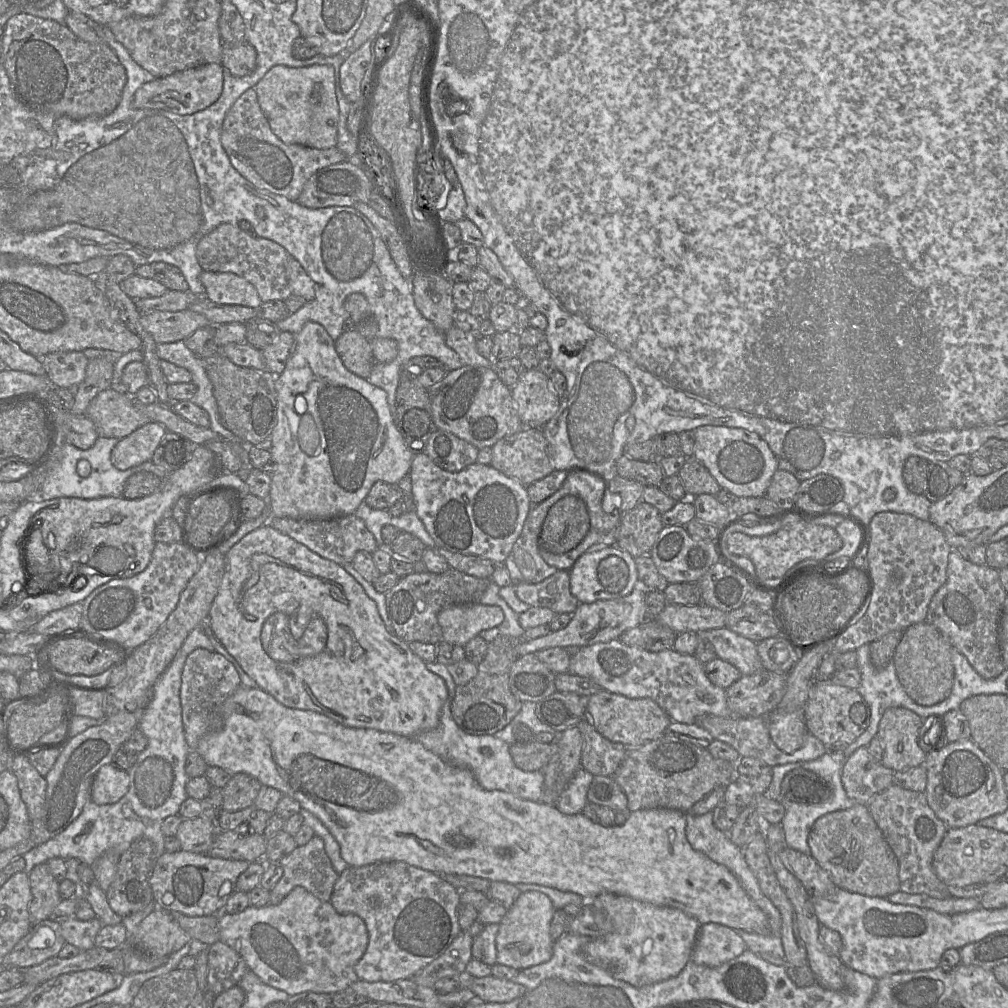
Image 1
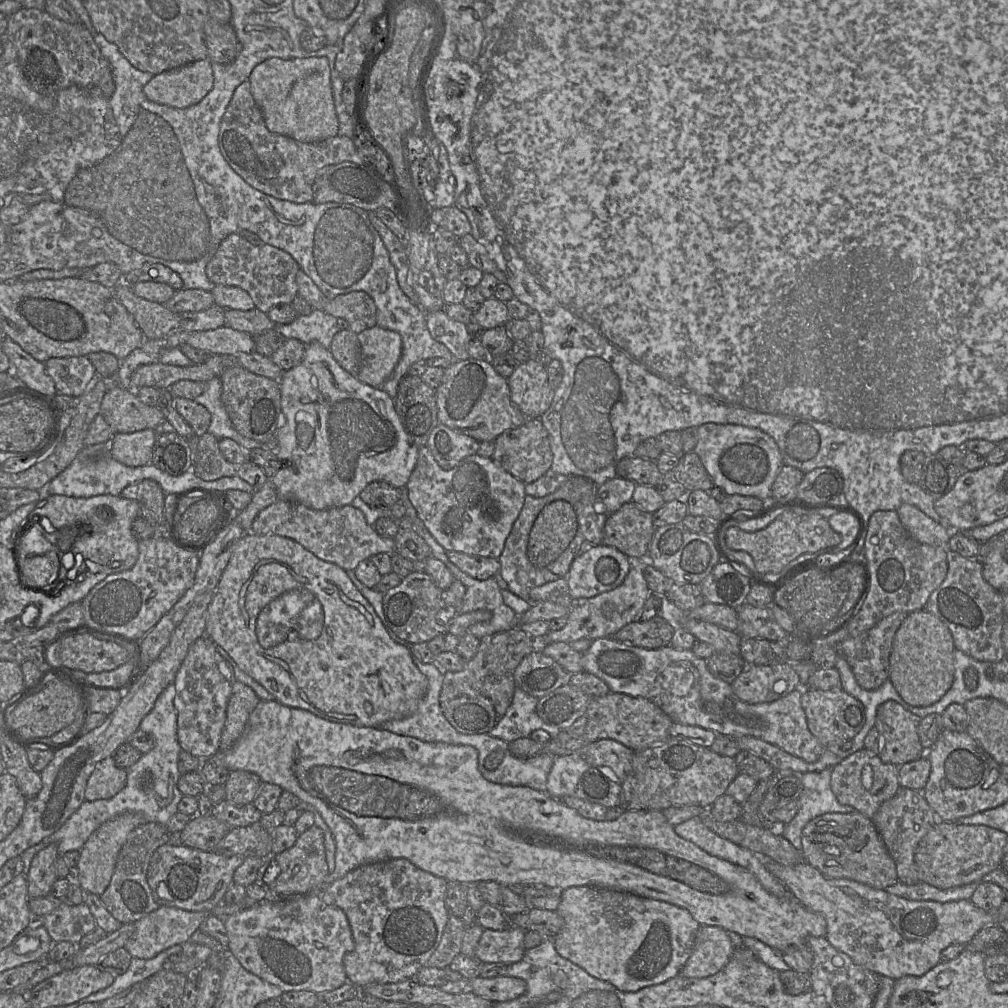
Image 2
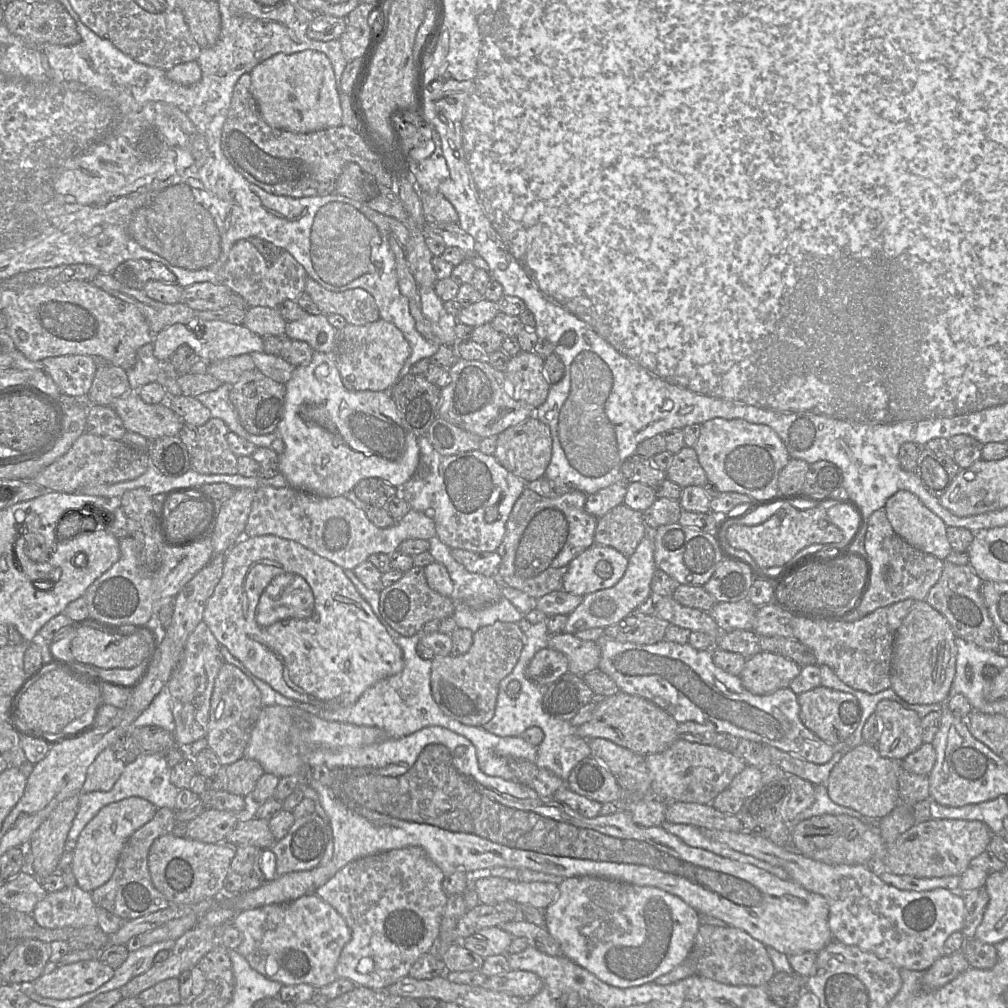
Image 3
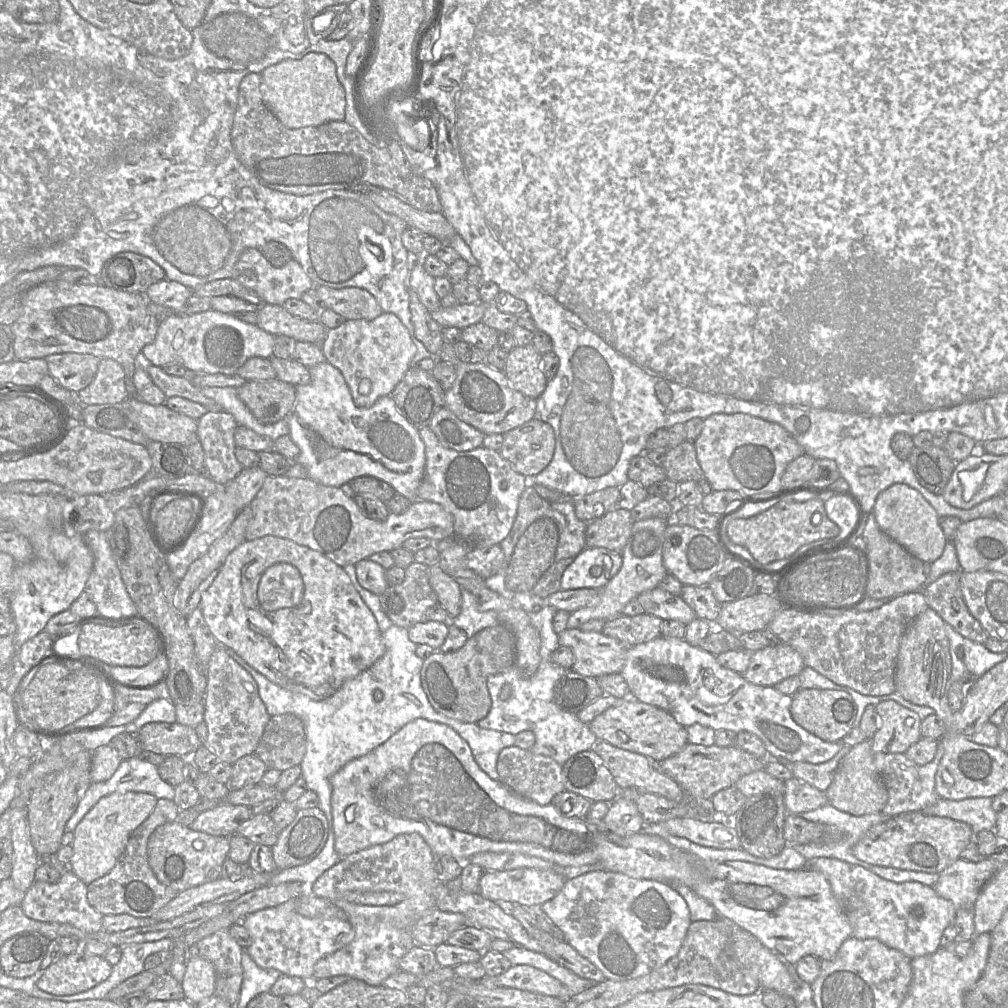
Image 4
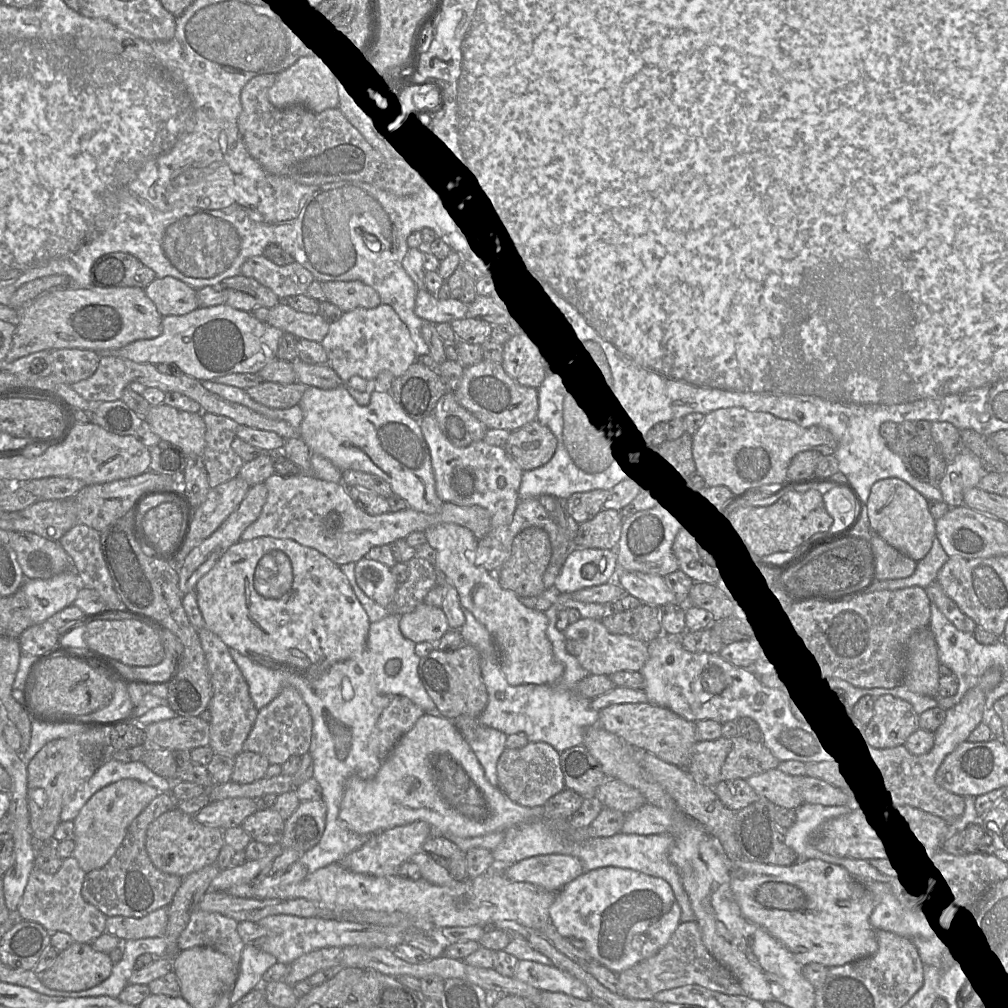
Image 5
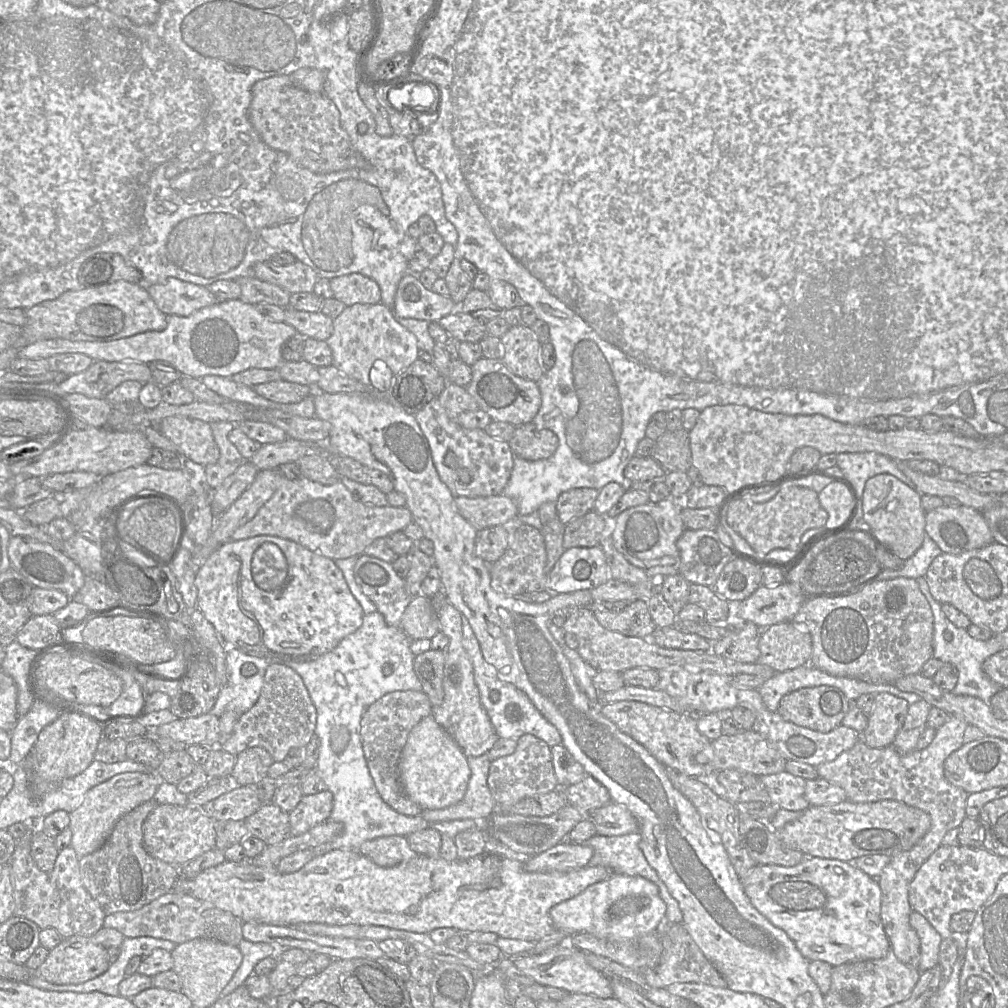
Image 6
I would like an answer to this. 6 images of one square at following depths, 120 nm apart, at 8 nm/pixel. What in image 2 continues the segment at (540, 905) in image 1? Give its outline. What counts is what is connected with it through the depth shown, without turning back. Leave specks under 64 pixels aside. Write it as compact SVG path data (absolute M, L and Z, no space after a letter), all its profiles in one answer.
M516 925L508 930L485 929L475 949L475 955L484 963L501 962L510 965L519 962L524 954L526 930Z

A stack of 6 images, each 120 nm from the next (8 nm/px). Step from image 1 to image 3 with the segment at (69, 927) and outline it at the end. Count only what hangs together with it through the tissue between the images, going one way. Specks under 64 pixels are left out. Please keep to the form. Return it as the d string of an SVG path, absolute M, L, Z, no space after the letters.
M78 885L47 893L31 915L39 926L49 929L98 926L97 905L91 892L82 890Z

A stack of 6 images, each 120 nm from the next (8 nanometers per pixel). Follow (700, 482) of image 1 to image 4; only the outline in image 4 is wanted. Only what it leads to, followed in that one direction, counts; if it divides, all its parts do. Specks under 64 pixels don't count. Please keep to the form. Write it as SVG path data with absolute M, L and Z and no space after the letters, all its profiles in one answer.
M685 440L675 447L669 447L662 463L666 478L680 483L683 481L699 481L704 477L698 463L694 443Z

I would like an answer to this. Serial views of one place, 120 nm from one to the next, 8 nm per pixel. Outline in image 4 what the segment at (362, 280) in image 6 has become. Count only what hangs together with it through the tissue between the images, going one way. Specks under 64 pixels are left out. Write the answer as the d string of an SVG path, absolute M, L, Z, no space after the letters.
M327 286L314 288L325 307L346 320L373 320L383 313L374 296L365 289L355 287L334 289Z

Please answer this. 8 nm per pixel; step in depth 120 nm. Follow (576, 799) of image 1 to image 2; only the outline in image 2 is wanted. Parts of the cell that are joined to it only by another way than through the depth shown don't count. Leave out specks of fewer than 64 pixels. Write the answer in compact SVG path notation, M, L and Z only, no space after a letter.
M579 752L555 757L547 777L546 792L558 800L573 796L581 776L589 767Z

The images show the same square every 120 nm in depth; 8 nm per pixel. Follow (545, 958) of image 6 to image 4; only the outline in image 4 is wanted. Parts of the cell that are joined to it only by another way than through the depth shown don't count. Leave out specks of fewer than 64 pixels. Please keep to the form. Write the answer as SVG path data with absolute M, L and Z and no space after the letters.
M513 965L506 972L497 976L496 980L500 987L553 996L565 1002L572 997L570 990L559 980L529 965Z

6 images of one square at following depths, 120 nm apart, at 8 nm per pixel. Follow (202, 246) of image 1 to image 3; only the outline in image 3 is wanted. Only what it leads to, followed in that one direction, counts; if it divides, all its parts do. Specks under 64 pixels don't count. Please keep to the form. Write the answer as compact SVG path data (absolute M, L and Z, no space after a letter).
M246 239L238 240L231 248L222 268L222 284L239 295L246 308L263 306L276 308L285 300L295 301L305 290L308 275L301 264L286 250L275 261L266 260Z

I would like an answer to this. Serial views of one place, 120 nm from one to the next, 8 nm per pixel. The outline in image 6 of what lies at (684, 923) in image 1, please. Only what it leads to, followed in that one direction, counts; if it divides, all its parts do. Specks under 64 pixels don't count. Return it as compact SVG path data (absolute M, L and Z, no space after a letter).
M613 873L607 879L588 886L575 897L552 907L549 914L555 931L521 954L540 954L552 946L567 943L567 939L583 932L614 942L627 941L655 931L665 922L666 910L667 906L656 884L641 876Z

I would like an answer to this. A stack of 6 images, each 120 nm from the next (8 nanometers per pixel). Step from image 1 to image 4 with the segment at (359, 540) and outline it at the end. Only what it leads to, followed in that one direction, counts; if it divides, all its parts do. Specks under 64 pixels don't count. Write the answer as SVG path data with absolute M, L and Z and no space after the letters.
M267 476L250 504L253 518L245 540L276 536L318 551L342 568L355 565L372 554L392 551L409 538L424 537L436 542L454 536L452 516L438 503L415 501L401 514L389 513L383 521L367 518L339 487L325 486L309 478Z

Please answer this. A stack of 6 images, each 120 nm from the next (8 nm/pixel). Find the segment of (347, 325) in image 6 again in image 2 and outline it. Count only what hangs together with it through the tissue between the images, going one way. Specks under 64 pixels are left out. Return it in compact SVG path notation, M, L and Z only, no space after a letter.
M378 326L357 334L361 363L356 378L371 387L381 386L393 373L402 352L401 336Z

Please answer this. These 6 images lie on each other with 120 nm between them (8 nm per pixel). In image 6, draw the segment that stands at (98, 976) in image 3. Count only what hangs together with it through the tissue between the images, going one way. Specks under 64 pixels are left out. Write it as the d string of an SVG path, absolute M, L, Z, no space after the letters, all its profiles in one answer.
M74 935L63 939L59 945L49 951L37 974L47 982L58 985L81 984L108 970L110 966L108 950L92 942L90 937Z

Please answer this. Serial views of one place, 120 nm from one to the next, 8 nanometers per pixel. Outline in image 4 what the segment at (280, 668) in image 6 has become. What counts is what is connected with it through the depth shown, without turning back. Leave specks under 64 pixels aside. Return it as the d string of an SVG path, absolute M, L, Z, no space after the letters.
M294 714L272 716L254 752L268 767L285 771L300 765L306 752L303 721Z

